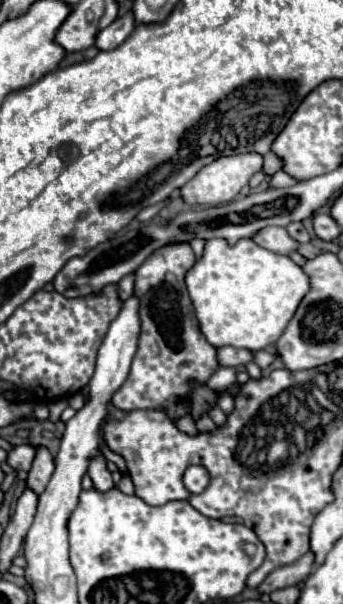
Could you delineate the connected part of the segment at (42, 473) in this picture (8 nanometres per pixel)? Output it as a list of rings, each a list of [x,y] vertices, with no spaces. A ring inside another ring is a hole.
[[[44,445],[34,447],[36,449],[36,457],[32,461],[32,467],[28,471],[28,487],[34,489],[36,493],[42,493],[46,483],[50,481],[50,475],[54,473],[54,459],[50,455],[50,451]]]

